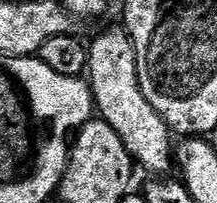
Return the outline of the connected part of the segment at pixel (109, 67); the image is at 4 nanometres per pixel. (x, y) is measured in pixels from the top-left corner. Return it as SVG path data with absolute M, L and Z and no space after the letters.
M125 29L106 30L98 34L88 46L90 64L88 81L90 91L94 94L96 114L101 121L108 123L124 140L131 158L139 167L142 166L150 176L166 176L172 162L172 131L167 126L160 112L148 104L144 92L140 88L140 76L136 68L136 48L132 44Z

